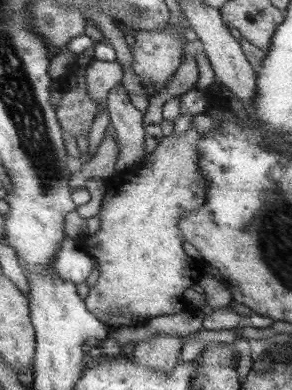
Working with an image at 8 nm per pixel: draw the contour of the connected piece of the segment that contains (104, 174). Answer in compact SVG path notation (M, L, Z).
M103 134L103 139L90 161L78 166L73 175L69 177L71 195L74 189L84 188L87 179L100 177L108 180L112 177L116 173L114 164L117 160L117 149L116 139L108 138L106 134Z

